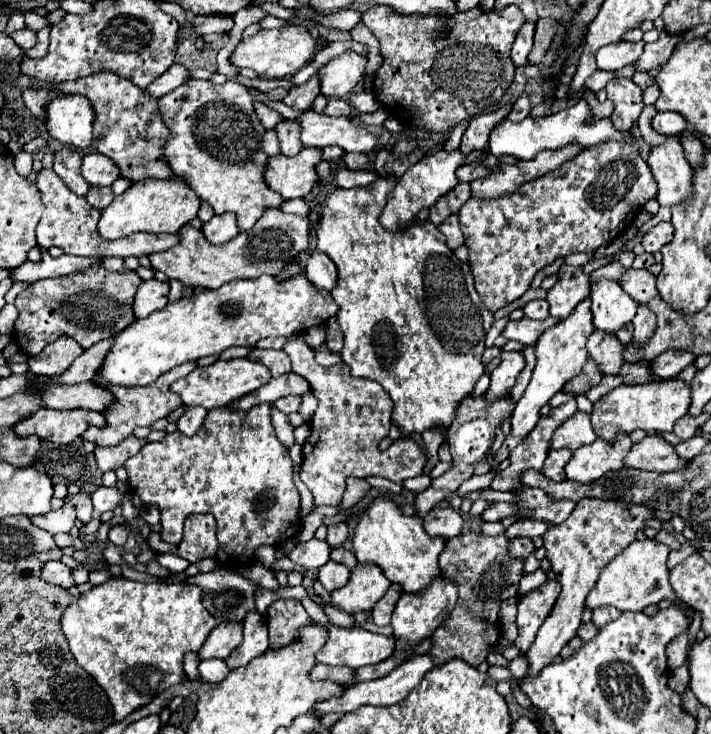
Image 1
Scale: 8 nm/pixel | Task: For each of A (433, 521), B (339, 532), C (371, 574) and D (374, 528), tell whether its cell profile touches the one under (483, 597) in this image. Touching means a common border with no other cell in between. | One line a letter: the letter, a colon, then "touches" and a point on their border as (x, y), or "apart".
A: touches (456, 536)
B: apart
C: apart
D: touches (438, 557)

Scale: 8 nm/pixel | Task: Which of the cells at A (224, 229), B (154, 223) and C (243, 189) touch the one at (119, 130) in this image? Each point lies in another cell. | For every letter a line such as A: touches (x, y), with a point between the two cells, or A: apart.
A: apart
B: touches (154, 178)
C: touches (166, 138)

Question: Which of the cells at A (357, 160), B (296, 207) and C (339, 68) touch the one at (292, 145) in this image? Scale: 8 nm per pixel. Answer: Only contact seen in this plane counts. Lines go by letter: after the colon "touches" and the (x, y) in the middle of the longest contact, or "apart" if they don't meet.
A: apart
B: apart
C: apart

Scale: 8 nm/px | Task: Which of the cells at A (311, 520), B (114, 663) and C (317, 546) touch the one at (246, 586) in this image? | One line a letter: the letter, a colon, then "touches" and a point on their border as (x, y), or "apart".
A: apart
B: touches (202, 601)
C: apart

